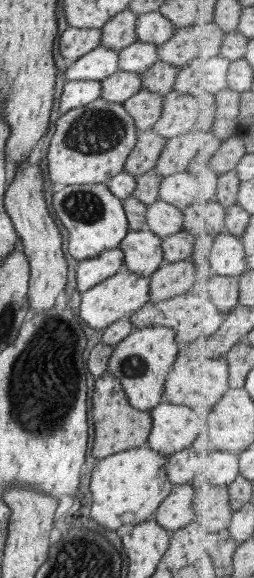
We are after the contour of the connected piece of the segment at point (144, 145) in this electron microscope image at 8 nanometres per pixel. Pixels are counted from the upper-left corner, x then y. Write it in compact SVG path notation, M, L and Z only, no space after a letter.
M153 129L139 132L137 145L127 156L124 171L138 177L153 170L167 141L167 138L155 133Z

